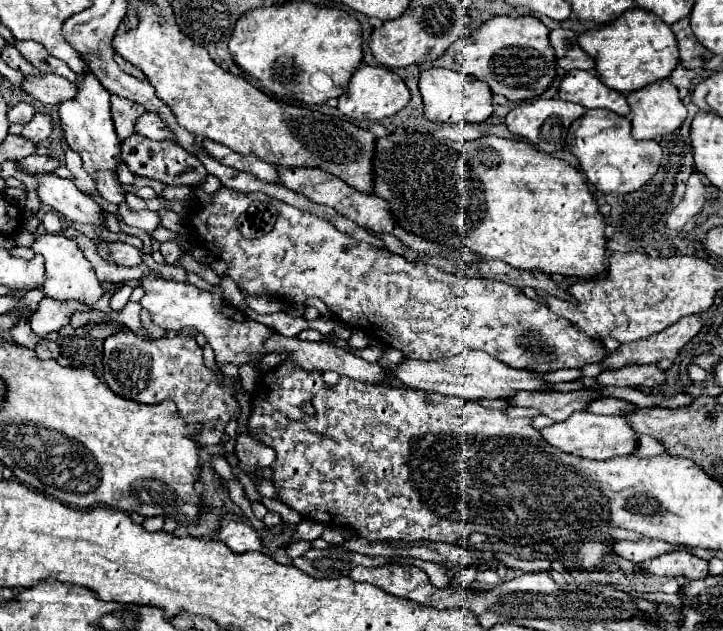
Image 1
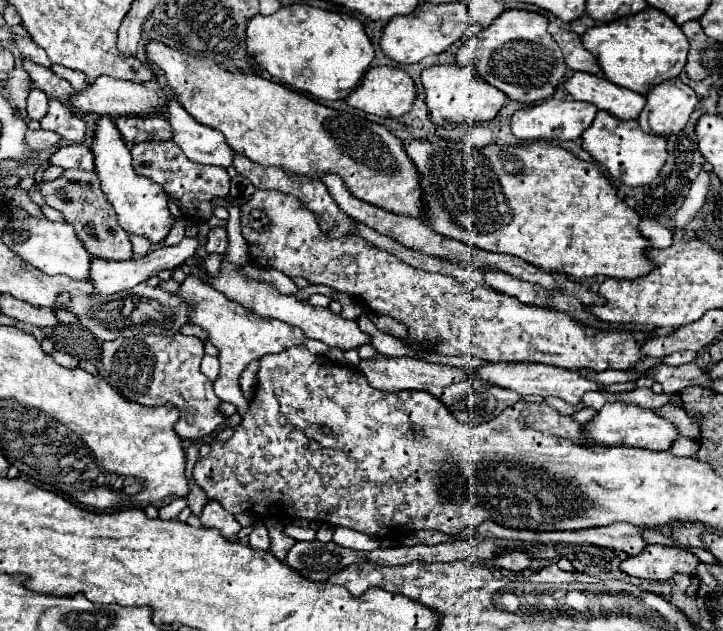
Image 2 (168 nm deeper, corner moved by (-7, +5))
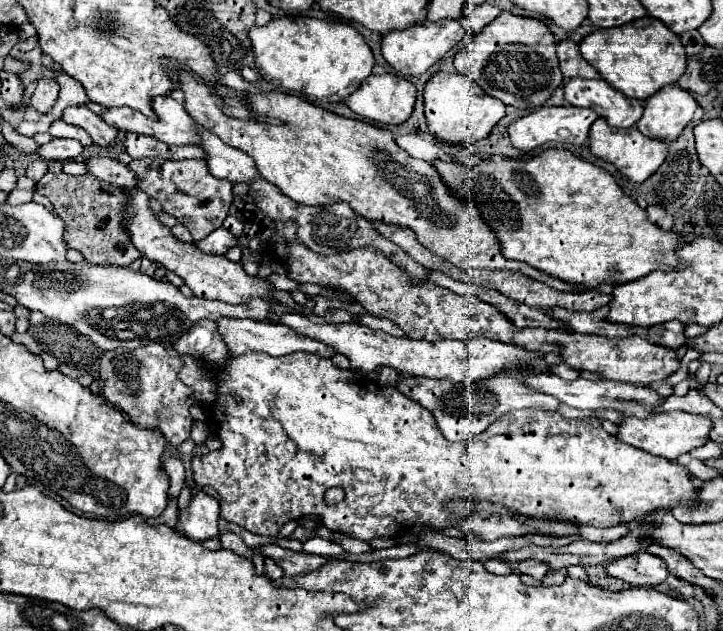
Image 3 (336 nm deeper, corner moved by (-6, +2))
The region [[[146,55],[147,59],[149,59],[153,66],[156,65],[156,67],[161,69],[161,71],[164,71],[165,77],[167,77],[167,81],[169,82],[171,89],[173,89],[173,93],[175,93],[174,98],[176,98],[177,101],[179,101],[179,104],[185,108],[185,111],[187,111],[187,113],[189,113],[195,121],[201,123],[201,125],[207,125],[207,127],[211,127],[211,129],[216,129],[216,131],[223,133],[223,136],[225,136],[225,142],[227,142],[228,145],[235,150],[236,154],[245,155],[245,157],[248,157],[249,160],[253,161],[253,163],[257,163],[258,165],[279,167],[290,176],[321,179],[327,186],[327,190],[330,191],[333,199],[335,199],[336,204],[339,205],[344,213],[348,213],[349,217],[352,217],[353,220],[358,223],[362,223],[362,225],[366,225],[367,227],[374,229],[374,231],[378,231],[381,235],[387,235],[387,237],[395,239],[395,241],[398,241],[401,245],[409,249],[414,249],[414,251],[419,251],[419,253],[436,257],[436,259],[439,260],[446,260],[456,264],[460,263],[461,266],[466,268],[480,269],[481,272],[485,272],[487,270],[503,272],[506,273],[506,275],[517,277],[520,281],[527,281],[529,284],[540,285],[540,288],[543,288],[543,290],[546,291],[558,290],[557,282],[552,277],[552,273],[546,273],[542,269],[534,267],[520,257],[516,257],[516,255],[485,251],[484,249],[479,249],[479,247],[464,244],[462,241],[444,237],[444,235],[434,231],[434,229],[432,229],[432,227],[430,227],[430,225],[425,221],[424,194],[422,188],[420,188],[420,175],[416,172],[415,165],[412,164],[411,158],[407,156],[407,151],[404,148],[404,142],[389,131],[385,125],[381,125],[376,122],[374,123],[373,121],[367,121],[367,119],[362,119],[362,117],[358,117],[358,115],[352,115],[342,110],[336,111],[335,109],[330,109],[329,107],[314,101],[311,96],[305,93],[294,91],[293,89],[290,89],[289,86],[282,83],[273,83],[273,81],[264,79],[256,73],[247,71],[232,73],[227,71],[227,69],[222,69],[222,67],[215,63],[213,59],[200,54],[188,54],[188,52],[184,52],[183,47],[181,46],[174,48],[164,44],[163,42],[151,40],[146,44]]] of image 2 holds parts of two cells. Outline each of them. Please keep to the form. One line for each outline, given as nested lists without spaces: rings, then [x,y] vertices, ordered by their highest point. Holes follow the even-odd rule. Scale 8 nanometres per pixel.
[[[151,40],[146,44],[146,55],[153,66],[156,65],[164,71],[175,93],[174,98],[185,111],[201,125],[207,125],[223,133],[225,142],[236,154],[245,155],[258,165],[279,167],[290,176],[321,179],[324,175],[334,174],[343,180],[343,184],[357,199],[396,215],[426,220],[420,175],[416,172],[411,158],[407,156],[404,142],[385,125],[367,121],[342,110],[330,109],[305,93],[294,91],[282,83],[273,83],[256,73],[232,73],[222,69],[213,59],[184,52],[181,46],[174,48],[163,42]]]
[[[334,174],[324,175],[321,180],[327,186],[327,190],[330,191],[336,204],[339,205],[344,213],[348,213],[349,217],[352,217],[358,223],[362,223],[362,225],[374,229],[374,231],[378,231],[381,235],[387,235],[387,237],[395,239],[395,241],[398,241],[401,245],[409,249],[436,257],[439,260],[446,260],[456,264],[460,263],[461,266],[466,268],[480,269],[481,272],[487,270],[503,272],[506,275],[517,277],[520,281],[540,285],[540,288],[546,291],[558,290],[557,282],[552,277],[552,273],[546,273],[520,257],[516,257],[516,255],[492,253],[484,249],[479,249],[479,247],[473,247],[473,245],[464,244],[462,241],[447,238],[437,233],[426,221],[420,220],[420,218],[396,215],[396,213],[391,213],[391,211],[380,209],[380,207],[375,207],[375,205],[371,205],[370,203],[365,203],[365,201],[354,197],[349,189],[347,189],[347,186],[343,184],[343,180]]]

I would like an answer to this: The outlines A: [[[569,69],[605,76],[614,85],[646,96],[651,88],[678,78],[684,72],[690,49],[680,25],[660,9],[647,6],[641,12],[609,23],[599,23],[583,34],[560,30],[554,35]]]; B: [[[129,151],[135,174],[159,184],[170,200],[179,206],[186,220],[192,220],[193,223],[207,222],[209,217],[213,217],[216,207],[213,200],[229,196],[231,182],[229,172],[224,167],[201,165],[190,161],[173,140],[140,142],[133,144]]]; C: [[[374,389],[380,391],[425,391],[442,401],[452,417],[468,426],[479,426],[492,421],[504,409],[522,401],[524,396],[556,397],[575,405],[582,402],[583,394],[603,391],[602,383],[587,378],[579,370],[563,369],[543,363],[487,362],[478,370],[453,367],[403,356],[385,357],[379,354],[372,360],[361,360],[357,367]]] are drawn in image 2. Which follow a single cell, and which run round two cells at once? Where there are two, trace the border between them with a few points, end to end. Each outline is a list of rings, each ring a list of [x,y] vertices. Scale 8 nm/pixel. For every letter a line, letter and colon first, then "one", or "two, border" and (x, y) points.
A: two, border (582, 36), (582, 46), (594, 58), (602, 75)
B: one
C: two, border (477, 370), (476, 374), (482, 380), (516, 391), (523, 396)

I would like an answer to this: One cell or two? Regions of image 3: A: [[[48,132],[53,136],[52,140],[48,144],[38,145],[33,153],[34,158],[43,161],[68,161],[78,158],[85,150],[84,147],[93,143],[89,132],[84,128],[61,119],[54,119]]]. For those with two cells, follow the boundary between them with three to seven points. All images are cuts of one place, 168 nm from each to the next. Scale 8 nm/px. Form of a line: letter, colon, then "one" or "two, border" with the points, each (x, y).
A: two, border (53, 137), (73, 138), (83, 147)

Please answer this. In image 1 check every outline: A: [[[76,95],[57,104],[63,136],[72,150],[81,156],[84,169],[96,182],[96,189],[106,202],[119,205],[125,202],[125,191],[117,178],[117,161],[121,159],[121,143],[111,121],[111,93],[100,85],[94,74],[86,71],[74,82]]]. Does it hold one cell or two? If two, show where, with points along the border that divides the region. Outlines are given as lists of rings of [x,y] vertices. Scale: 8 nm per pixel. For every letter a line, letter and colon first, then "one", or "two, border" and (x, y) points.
A: one

